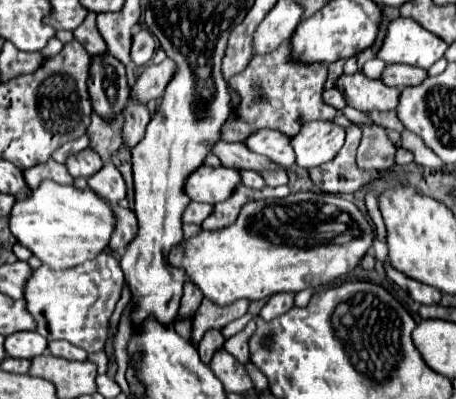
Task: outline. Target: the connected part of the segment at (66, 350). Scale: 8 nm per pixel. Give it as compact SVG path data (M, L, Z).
M51 341L47 349L49 349L51 355L63 357L63 359L69 359L69 361L85 361L87 359L87 353L83 349L77 349L75 345L71 345L67 341Z

